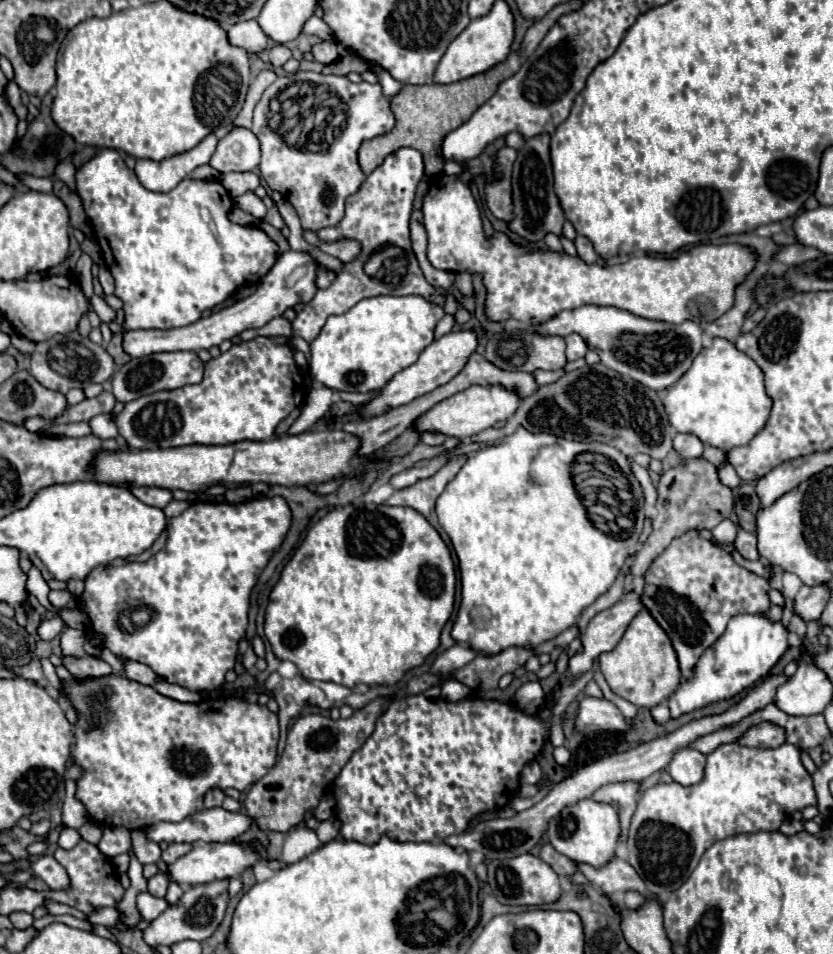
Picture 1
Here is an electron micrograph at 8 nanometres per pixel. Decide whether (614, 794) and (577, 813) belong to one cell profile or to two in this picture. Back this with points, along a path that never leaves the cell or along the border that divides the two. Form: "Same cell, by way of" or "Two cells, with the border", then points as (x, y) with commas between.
Two cells, with the border (591, 798), (592, 800), (594, 800), (594, 802), (611, 804), (618, 811), (622, 827), (621, 836), (619, 839), (621, 844)

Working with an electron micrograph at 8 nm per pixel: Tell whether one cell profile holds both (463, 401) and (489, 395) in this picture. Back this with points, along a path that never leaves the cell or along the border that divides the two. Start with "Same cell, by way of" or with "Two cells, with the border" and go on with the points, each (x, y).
Same cell, by way of (477, 404)

